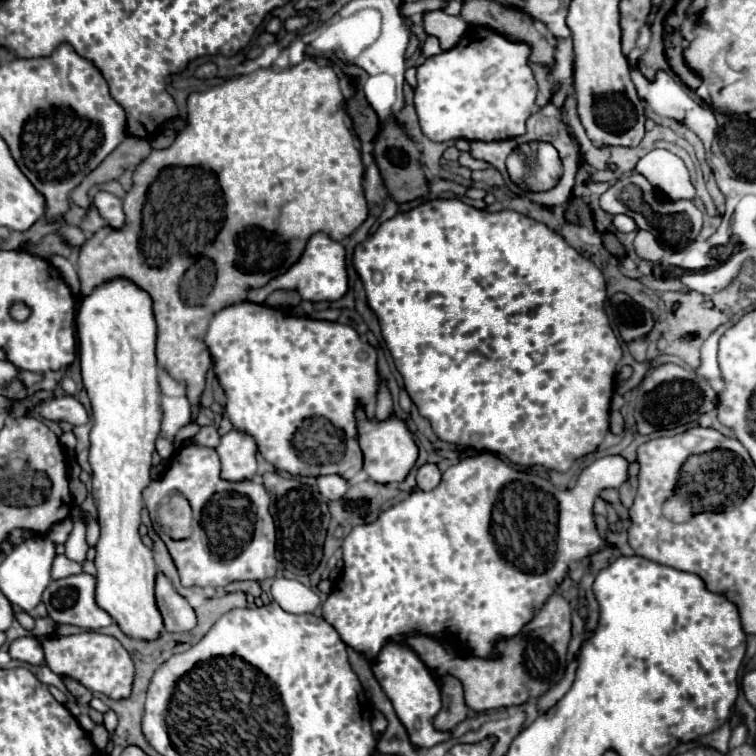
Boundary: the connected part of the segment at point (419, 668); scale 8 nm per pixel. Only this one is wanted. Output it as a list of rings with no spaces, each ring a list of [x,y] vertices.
[[[388,641],[380,649],[380,653],[374,659],[370,659],[370,667],[382,691],[392,701],[398,719],[402,721],[402,725],[406,727],[406,731],[410,733],[410,739],[414,741],[414,745],[418,745],[418,749],[424,749],[424,747],[428,749],[428,747],[434,747],[436,743],[450,739],[450,732],[436,731],[432,725],[436,713],[442,707],[438,683],[432,671],[428,669],[428,665],[408,645],[402,645],[400,641]]]

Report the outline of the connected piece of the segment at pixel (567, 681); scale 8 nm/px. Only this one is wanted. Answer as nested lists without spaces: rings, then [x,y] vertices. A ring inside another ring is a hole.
[[[580,649],[576,652],[573,660],[569,663],[562,681],[560,681],[556,687],[552,687],[548,693],[544,693],[544,695],[538,699],[538,713],[546,713],[550,707],[554,707],[554,705],[556,705],[556,703],[558,703],[558,701],[560,701],[560,699],[566,695],[566,691],[572,687],[579,664],[579,655]]]

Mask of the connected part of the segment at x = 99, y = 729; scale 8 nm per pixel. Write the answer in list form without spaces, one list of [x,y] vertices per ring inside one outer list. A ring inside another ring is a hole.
[[[96,725],[96,727],[90,731],[90,739],[94,741],[94,745],[96,745],[100,751],[104,751],[110,735],[108,735],[108,731],[106,731],[104,725]]]

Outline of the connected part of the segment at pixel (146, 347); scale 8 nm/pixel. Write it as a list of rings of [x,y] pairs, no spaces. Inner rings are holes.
[[[114,279],[108,281],[106,285],[100,285],[98,289],[94,289],[94,293],[90,297],[84,297],[84,301],[80,303],[78,309],[78,317],[76,317],[76,333],[78,333],[78,343],[80,343],[80,367],[82,367],[82,381],[84,381],[84,389],[90,397],[90,405],[92,405],[92,417],[94,417],[94,425],[90,431],[90,467],[92,467],[92,499],[94,505],[98,509],[98,523],[100,523],[100,539],[96,543],[96,603],[100,609],[104,609],[114,621],[116,625],[122,629],[124,635],[138,639],[138,641],[156,641],[160,637],[160,633],[164,631],[164,621],[162,615],[158,611],[156,599],[154,599],[154,583],[156,583],[156,567],[154,567],[154,559],[152,559],[152,551],[140,541],[138,535],[138,525],[140,525],[140,509],[142,509],[142,489],[150,483],[150,467],[152,467],[152,453],[154,453],[154,441],[160,433],[160,425],[162,425],[162,409],[160,409],[160,387],[158,387],[158,365],[156,365],[156,323],[154,323],[154,315],[152,315],[152,301],[148,297],[146,291],[142,291],[140,287],[136,287],[132,281],[128,279]]]

